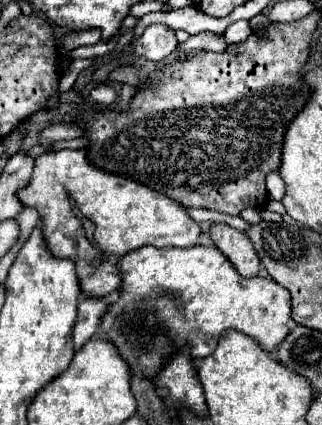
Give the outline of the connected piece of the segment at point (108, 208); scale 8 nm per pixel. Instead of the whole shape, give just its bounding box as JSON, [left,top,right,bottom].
[18,149,200,299]

